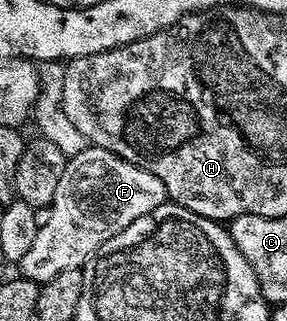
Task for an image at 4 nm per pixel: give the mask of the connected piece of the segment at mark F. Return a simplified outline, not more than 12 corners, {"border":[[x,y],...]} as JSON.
{"border":[[89,144],[22,256],[32,282],[79,270],[169,201],[158,176]]}

